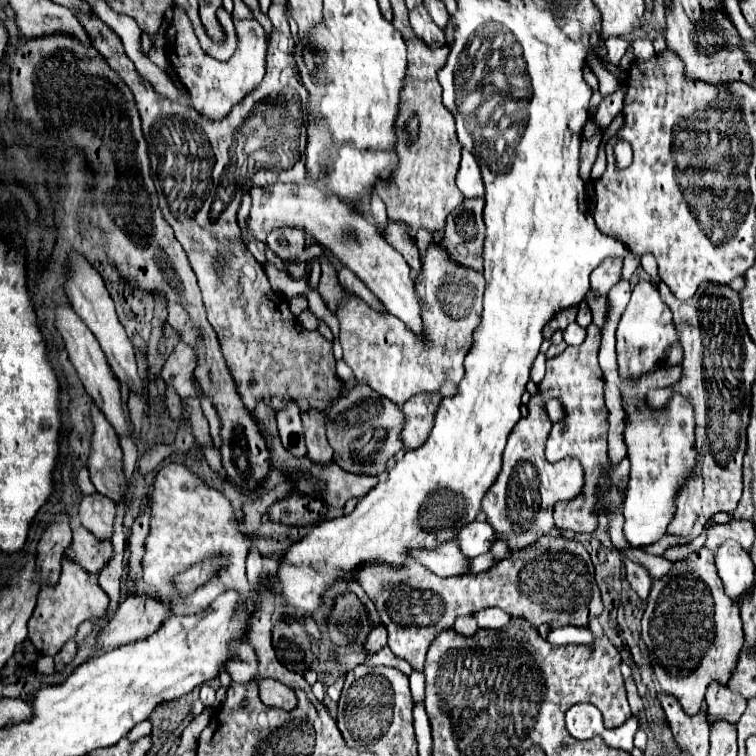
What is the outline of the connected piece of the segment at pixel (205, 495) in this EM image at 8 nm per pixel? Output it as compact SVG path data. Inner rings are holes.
M168 463L158 471L152 491L150 535L146 539L146 553L142 557L144 583L154 587L156 593L166 595L166 589L170 589L170 577L184 573L186 567L194 565L196 561L202 561L204 557L228 559L228 567L186 597L186 601L182 601L174 613L198 613L198 609L206 609L206 605L210 605L210 601L214 601L214 597L226 589L238 589L238 593L246 593L246 589L250 589L244 567L250 541L238 533L234 517L236 515L230 501L220 491L200 481L186 465Z

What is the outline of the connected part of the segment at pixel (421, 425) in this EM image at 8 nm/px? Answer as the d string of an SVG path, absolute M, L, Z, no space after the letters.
M436 391L436 397L432 395L418 395L412 397L402 411L406 413L406 425L402 429L402 441L406 449L420 447L434 427L434 415L438 411L438 405L442 401L442 395Z

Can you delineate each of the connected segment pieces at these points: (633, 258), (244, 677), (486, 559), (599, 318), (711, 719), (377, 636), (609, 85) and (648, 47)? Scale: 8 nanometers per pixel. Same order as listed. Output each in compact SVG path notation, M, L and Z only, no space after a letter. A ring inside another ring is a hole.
M629 253L623 263L622 279L629 280L640 264L640 257Z
M238 645L238 661L230 663L230 669L226 669L234 683L248 683L258 677L258 659L254 649L246 645Z
M486 553L486 555L482 555L482 557L470 559L470 571L472 571L472 573L484 573L484 571L488 571L488 569L494 567L494 565L498 565L498 561L494 559L492 553Z
M588 291L584 301L588 303L588 307L592 311L592 323L596 323L600 329L604 329L604 323L608 319L608 311L610 311L608 297L606 295L596 295L596 293Z
M710 685L706 691L706 719L710 725L716 721L728 721L730 725L736 725L746 709L746 701L742 695L732 693L726 685Z
M378 625L372 629L370 637L364 641L364 651L374 653L374 651L380 651L382 647L386 647L386 627Z
M588 55L588 63L591 70L596 75L599 82L599 91L602 96L606 96L615 92L619 87L620 83L608 70L602 67L602 64L594 57L594 55Z
M638 37L634 39L632 45L636 59L650 59L654 55L654 47L648 37Z

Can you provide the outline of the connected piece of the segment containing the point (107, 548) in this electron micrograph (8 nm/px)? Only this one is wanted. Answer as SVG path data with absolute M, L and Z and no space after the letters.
M78 527L74 531L68 557L76 561L82 569L86 569L90 575L98 575L102 567L106 567L106 563L114 557L114 549L110 543L94 539L88 529Z

